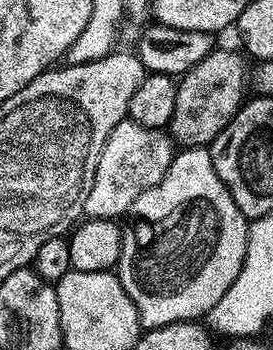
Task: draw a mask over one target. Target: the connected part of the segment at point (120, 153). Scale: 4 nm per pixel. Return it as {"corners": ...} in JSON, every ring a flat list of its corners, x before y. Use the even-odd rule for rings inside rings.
{"corners":[[130,118,120,122,101,150,91,189,83,203,84,213,91,218,106,219,119,218,130,212,141,193,165,178,176,151,176,145,164,129,141,126]]}

